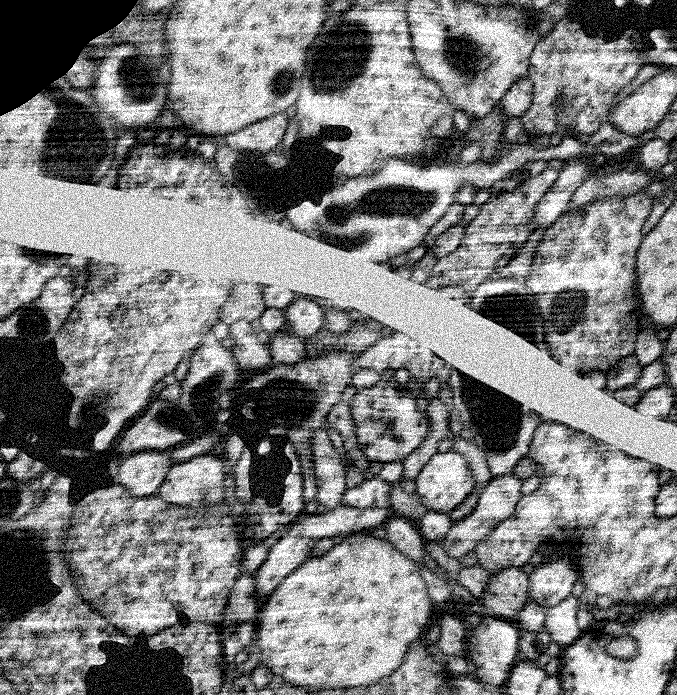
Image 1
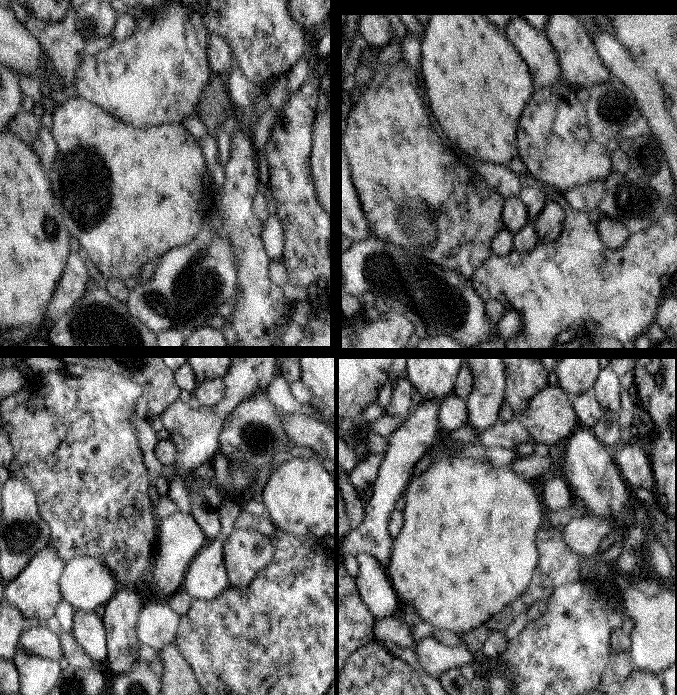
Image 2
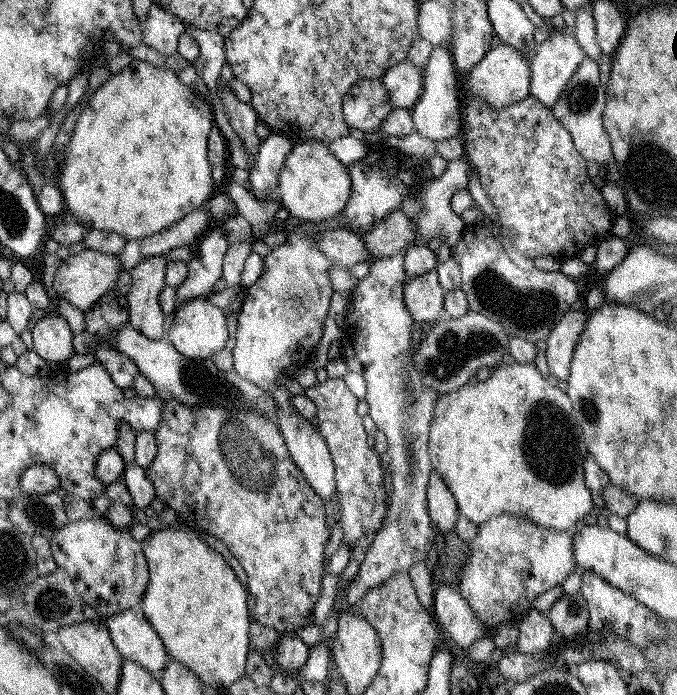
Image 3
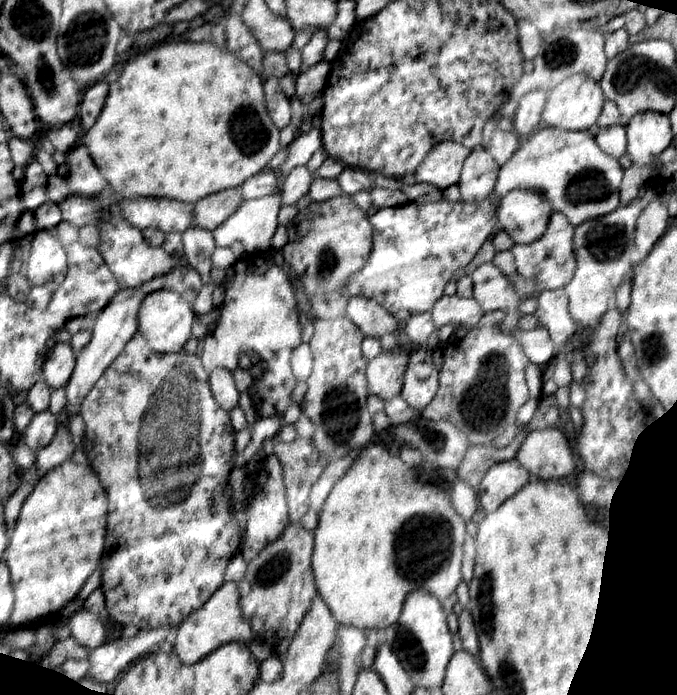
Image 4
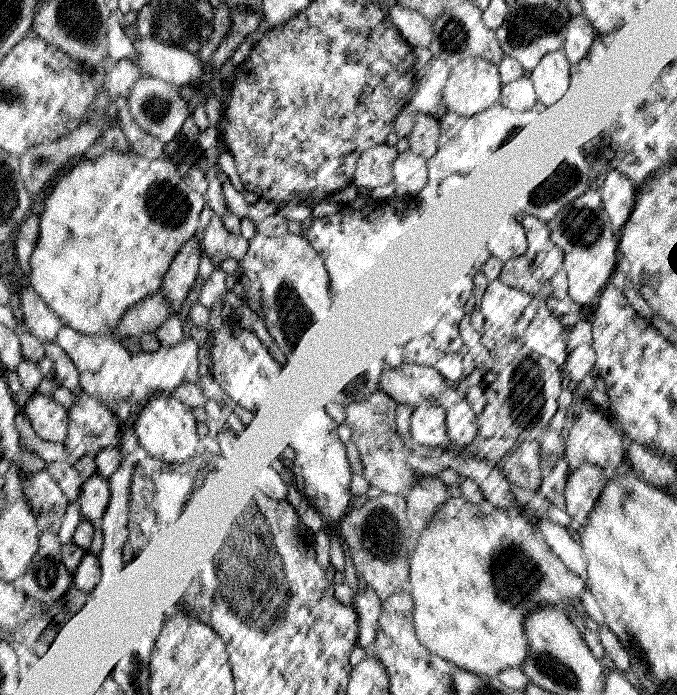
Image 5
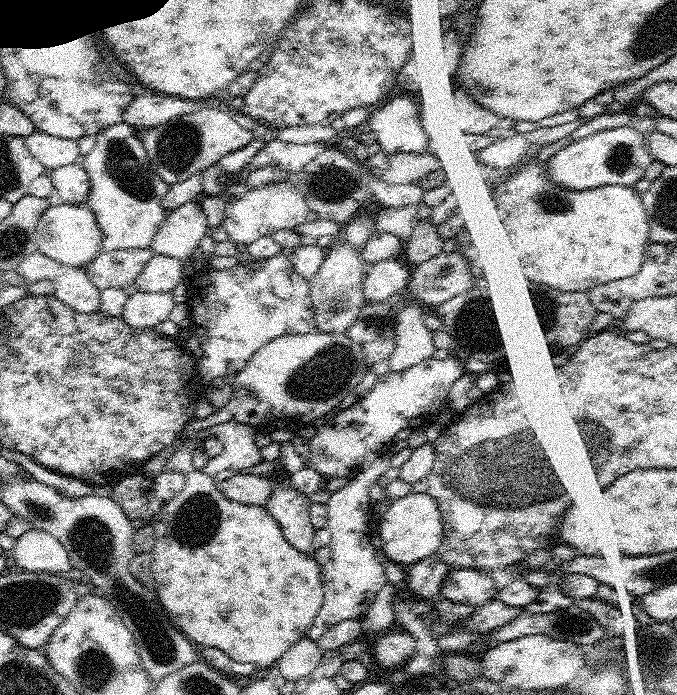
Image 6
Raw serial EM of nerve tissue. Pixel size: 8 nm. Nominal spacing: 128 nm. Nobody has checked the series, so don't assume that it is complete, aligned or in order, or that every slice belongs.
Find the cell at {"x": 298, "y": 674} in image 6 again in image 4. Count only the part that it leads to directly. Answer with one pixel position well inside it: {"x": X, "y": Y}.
{"x": 83, "y": 179}

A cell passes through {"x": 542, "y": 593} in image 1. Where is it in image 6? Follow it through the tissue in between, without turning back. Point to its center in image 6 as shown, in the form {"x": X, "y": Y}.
{"x": 393, "y": 648}

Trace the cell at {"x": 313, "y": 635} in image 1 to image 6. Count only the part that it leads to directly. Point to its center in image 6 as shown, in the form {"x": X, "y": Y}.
{"x": 222, "y": 571}

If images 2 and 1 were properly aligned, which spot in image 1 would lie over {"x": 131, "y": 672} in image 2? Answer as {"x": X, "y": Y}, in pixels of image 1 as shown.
{"x": 23, "y": 487}

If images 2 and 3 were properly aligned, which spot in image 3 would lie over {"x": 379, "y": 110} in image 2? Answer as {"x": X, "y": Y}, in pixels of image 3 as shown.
{"x": 288, "y": 568}

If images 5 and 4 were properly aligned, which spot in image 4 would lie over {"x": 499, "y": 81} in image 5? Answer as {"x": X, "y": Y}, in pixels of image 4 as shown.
{"x": 589, "y": 116}

